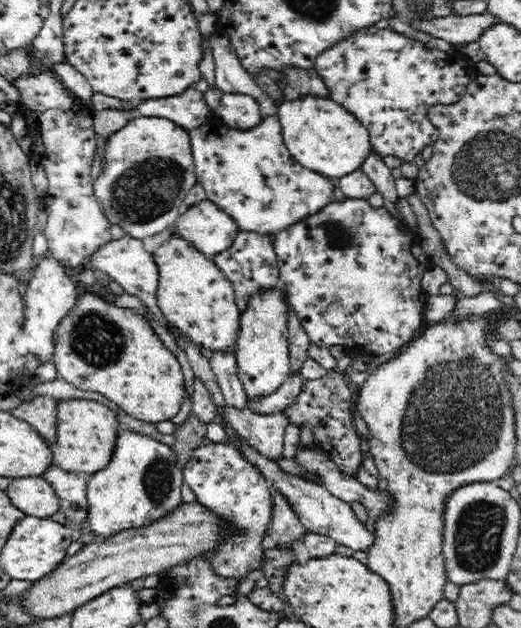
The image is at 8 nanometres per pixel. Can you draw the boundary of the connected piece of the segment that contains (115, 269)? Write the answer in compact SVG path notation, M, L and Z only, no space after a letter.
M125 234L120 239L110 240L92 254L91 267L102 271L108 277L112 277L116 283L123 287L125 293L136 295L138 299L141 299L142 303L147 306L147 315L145 317L149 316L159 326L166 328L171 333L175 333L176 329L169 325L166 317L164 317L161 309L158 307L159 269L153 254L148 253L143 245L144 243L141 239L134 239L128 234Z

